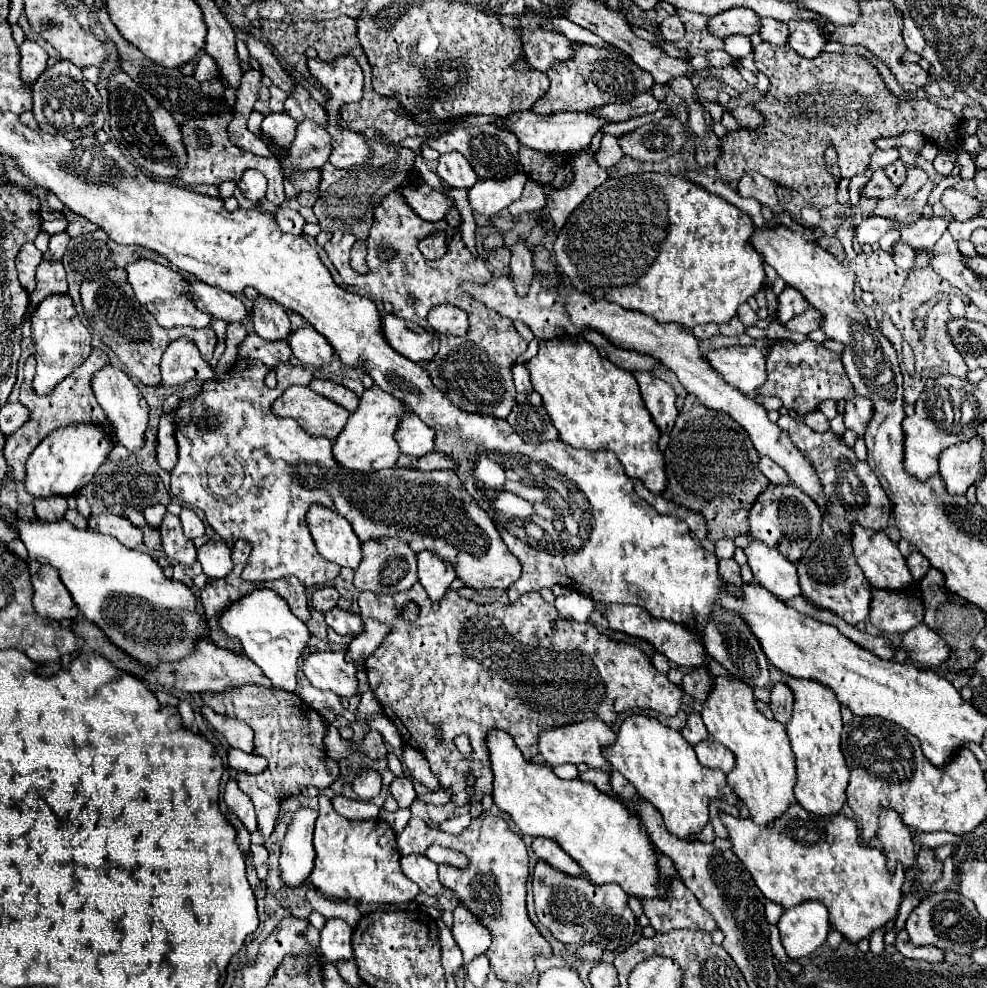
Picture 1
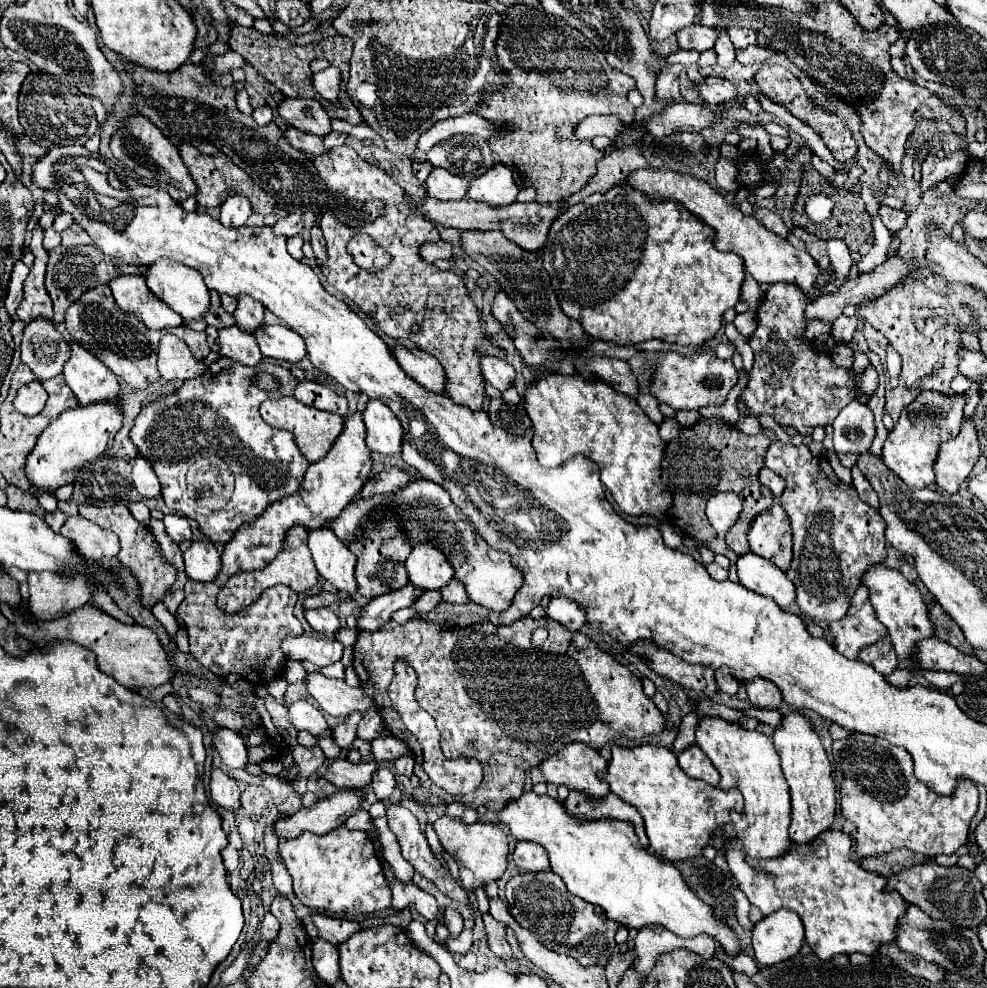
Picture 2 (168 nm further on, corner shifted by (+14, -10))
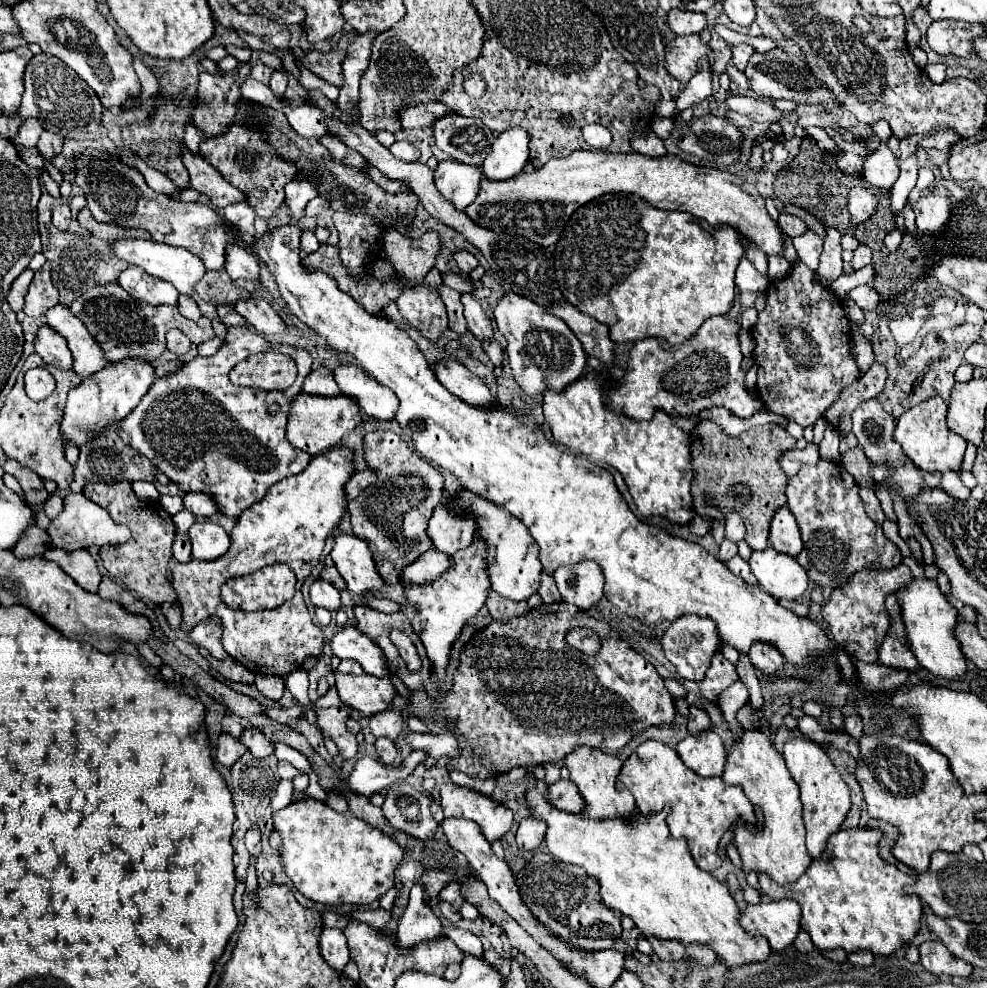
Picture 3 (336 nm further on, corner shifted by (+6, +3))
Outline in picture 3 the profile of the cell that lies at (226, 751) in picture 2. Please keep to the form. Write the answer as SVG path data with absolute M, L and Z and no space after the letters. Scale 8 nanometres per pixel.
M246 729L240 739L250 749L250 753L258 759L270 757L274 753L274 743L260 729Z

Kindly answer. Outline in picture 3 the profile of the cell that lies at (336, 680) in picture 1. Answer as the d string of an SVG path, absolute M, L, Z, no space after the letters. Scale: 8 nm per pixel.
M336 673L336 689L348 707L366 717L386 711L396 697L396 689L390 679L378 679L366 673L360 677Z

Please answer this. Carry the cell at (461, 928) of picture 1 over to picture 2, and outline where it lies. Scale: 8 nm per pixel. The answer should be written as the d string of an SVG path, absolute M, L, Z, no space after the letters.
M446 908L446 912L444 912L444 926L448 928L450 938L458 938L460 932L464 930L464 920L462 920L460 912L454 910L454 908Z

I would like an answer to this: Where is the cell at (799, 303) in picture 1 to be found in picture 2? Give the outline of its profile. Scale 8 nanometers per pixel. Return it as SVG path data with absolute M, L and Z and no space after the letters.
M778 282L766 290L764 302L756 312L758 328L748 338L752 350L754 350L754 368L748 378L748 386L742 390L742 396L740 396L752 416L770 414L780 426L792 426L802 436L810 434L814 426L832 424L832 420L838 416L838 412L850 400L856 398L854 388L850 388L850 372L846 368L836 368L828 354L818 352L814 346L810 346L808 342L802 340L802 332L806 328L806 318L804 318L806 306L808 306L806 296L802 296L802 292L798 292L798 288L794 288L792 284Z

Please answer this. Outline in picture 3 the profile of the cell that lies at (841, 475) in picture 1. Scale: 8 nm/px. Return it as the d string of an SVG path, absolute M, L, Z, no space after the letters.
M820 459L816 465L802 465L802 469L790 477L786 497L804 541L804 549L796 561L808 571L808 577L816 585L834 589L866 565L888 569L900 565L902 555L898 547L884 537L880 525L870 521L854 477L840 463L824 463L824 459Z

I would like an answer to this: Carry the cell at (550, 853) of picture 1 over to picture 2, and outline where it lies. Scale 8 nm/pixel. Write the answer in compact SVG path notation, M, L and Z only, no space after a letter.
M516 842L514 848L514 864L522 868L524 872L544 872L550 870L550 862L546 856L546 850L540 844L534 842Z

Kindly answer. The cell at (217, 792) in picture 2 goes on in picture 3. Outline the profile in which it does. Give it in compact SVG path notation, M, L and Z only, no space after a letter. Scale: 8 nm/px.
M222 733L222 735L220 735L216 759L218 759L222 765L232 767L244 753L246 753L246 747L240 743L238 737L232 737L232 735L228 735L228 733Z

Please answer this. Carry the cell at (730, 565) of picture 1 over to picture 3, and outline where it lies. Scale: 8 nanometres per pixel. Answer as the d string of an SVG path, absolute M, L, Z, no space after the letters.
M724 537L724 541L720 543L720 555L718 555L718 559L720 559L722 563L726 563L726 561L730 561L734 555L738 555L738 545L736 545L734 541L730 541L730 539Z

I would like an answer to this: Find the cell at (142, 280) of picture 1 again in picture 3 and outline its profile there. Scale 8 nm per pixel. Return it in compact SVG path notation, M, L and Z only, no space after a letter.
M130 265L126 271L120 273L118 283L136 299L150 303L150 305L178 305L178 291L174 291L174 285L162 279L154 279L146 275L136 265Z

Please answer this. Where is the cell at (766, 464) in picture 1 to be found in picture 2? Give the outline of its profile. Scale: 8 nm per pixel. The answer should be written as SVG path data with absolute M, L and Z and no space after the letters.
M764 466L764 468L760 470L758 478L760 478L760 482L774 494L774 498L778 500L780 494L782 494L782 490L784 490L784 480L782 480L782 476L778 476L776 472L772 472L770 468Z

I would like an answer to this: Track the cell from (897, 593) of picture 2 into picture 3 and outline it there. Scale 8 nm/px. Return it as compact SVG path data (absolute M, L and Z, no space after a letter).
M912 579L906 587L896 591L896 597L902 609L902 621L906 627L906 635L912 641L910 649L916 655L918 663L940 679L964 681L968 667L966 667L966 657L958 645L960 641L956 637L958 611L946 601L938 585L930 579Z

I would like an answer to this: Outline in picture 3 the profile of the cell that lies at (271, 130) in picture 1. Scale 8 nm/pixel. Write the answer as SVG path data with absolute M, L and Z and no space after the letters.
M274 71L272 73L272 79L270 79L270 89L272 91L276 91L278 95L284 95L286 83L288 83L288 75L284 71Z

